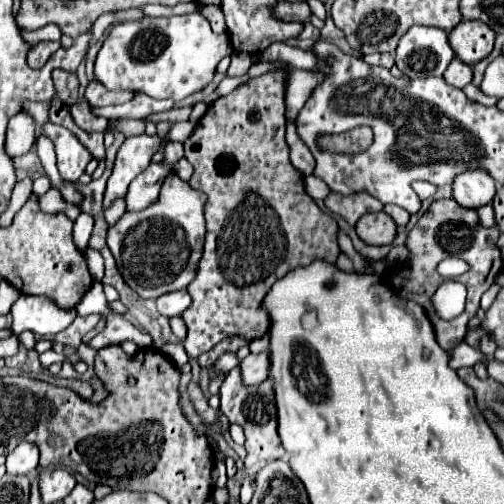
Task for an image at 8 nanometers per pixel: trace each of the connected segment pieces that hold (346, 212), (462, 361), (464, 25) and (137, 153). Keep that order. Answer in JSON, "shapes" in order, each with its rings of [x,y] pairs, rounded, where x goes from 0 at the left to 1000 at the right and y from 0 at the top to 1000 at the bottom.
{"shapes":[[[[657,383],[645,395],[645,407],[657,423],[677,427],[692,446],[704,446],[712,431],[736,419],[756,419],[760,403],[744,399],[732,383],[696,383],[696,387],[677,387],[677,383]]],[[[915,677],[899,696],[895,696],[895,732],[915,732],[915,728],[938,728],[954,712],[954,700],[938,688],[931,688],[923,677]]],[[[915,42],[891,65],[891,89],[903,101],[903,113],[927,129],[942,129],[962,117],[978,97],[982,65],[958,50],[958,42]]],[[[276,268],[276,272],[260,272],[260,276],[252,272],[248,276],[248,284],[240,288],[240,296],[232,304],[224,343],[212,359],[204,415],[216,415],[224,407],[224,399],[248,391],[252,367],[276,343],[284,343],[284,335],[292,335],[304,304],[312,304],[315,292],[319,292],[319,276],[312,268],[308,272]]]]}

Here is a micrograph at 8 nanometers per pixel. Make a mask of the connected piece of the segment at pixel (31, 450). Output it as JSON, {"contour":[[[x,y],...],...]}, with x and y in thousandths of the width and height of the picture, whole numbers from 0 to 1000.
{"contour":[[[38,879],[26,899],[14,903],[14,938],[22,942],[58,942],[73,931],[77,895],[62,879]]]}

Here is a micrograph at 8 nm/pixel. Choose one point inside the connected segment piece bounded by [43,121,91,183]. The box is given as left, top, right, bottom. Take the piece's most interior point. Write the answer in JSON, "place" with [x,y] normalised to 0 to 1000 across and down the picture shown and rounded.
{"place":[143,315]}

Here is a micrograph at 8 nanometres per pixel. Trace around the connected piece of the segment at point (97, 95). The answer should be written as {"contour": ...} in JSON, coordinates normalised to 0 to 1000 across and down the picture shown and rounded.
{"contour":[[[181,161],[169,177],[169,196],[181,212],[208,212],[208,208],[236,208],[264,196],[260,181],[212,181],[196,161]]]}

